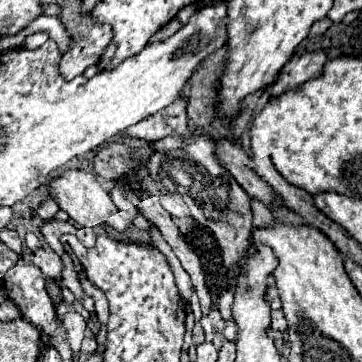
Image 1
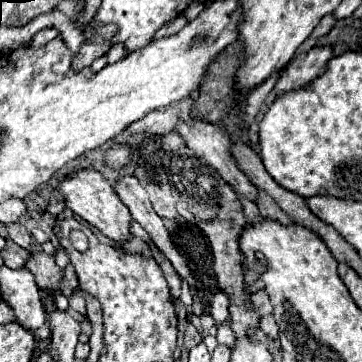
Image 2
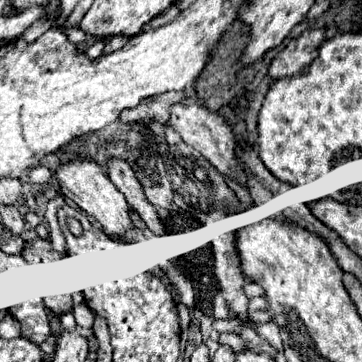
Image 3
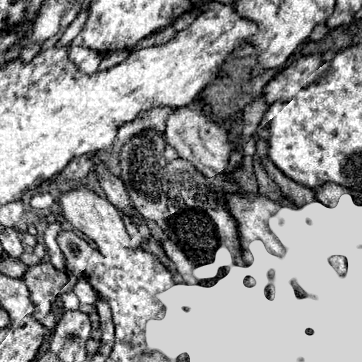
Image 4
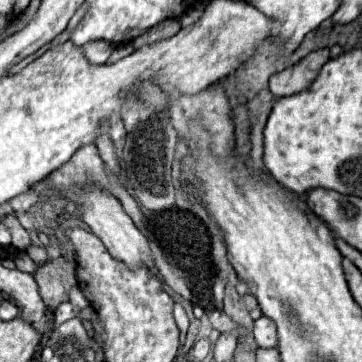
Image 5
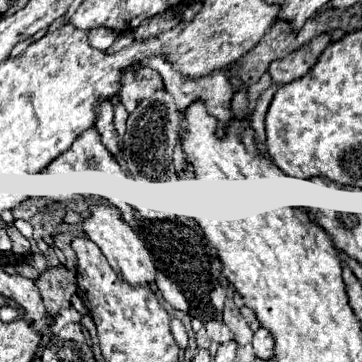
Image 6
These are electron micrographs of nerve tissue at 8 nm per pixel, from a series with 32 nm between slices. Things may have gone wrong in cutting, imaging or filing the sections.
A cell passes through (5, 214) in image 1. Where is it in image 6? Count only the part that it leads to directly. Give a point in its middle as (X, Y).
(86, 159)

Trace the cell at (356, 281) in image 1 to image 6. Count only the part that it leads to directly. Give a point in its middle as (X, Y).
(358, 299)

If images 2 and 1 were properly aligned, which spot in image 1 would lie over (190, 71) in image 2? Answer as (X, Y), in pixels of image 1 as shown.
(182, 75)

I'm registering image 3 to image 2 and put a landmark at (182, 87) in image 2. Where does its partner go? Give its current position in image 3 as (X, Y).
(178, 77)

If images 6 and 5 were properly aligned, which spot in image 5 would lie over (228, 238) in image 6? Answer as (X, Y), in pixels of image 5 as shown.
(230, 218)

